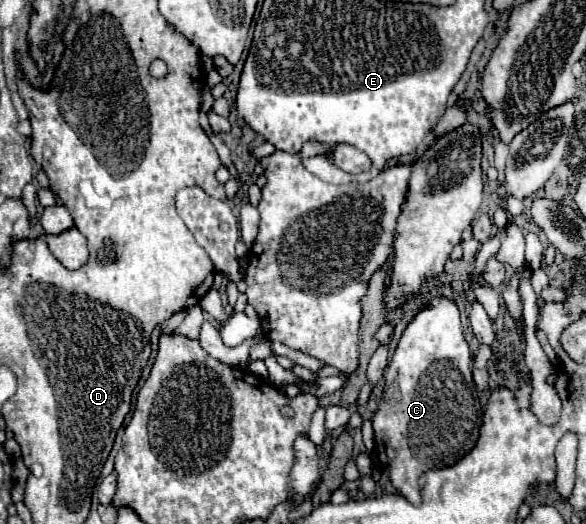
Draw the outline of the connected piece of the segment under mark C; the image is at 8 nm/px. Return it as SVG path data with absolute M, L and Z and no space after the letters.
M433 298L425 310L421 310L413 322L405 328L397 350L385 372L385 390L379 402L379 408L373 416L375 430L375 456L381 468L389 474L391 484L411 502L419 504L419 486L417 480L423 472L433 468L445 468L455 464L455 458L461 460L477 442L481 426L481 404L473 396L473 378L471 378L471 352L463 338L461 320L457 304L447 298Z

